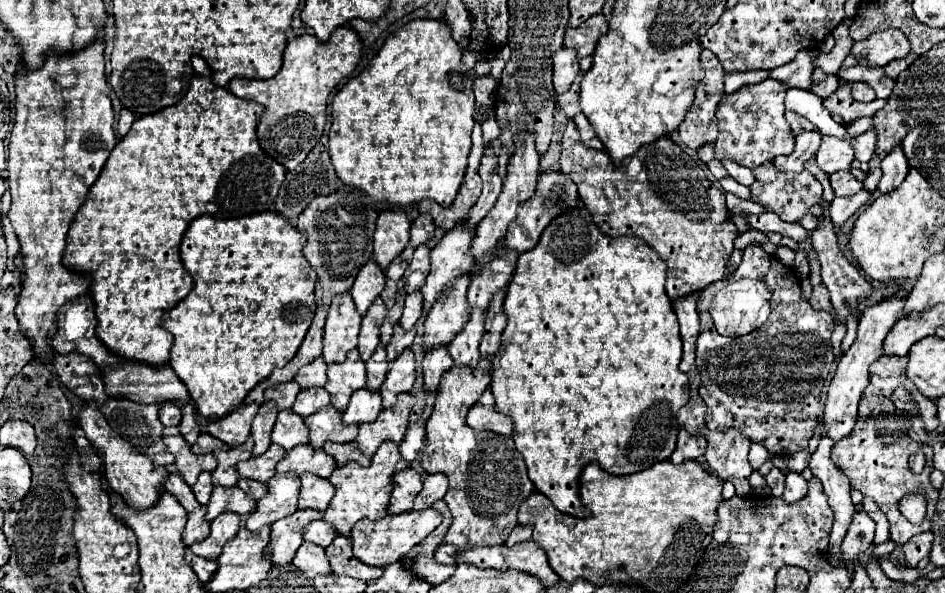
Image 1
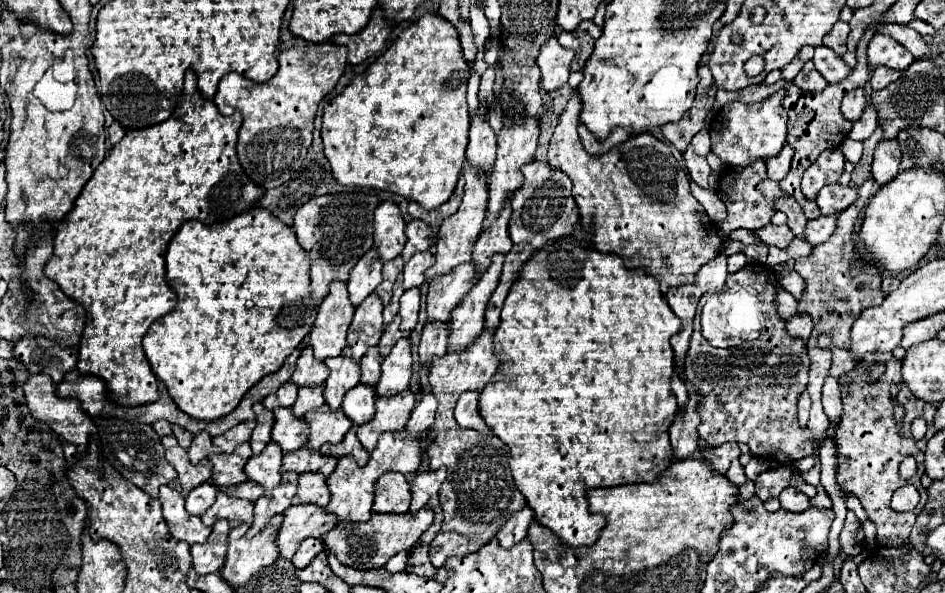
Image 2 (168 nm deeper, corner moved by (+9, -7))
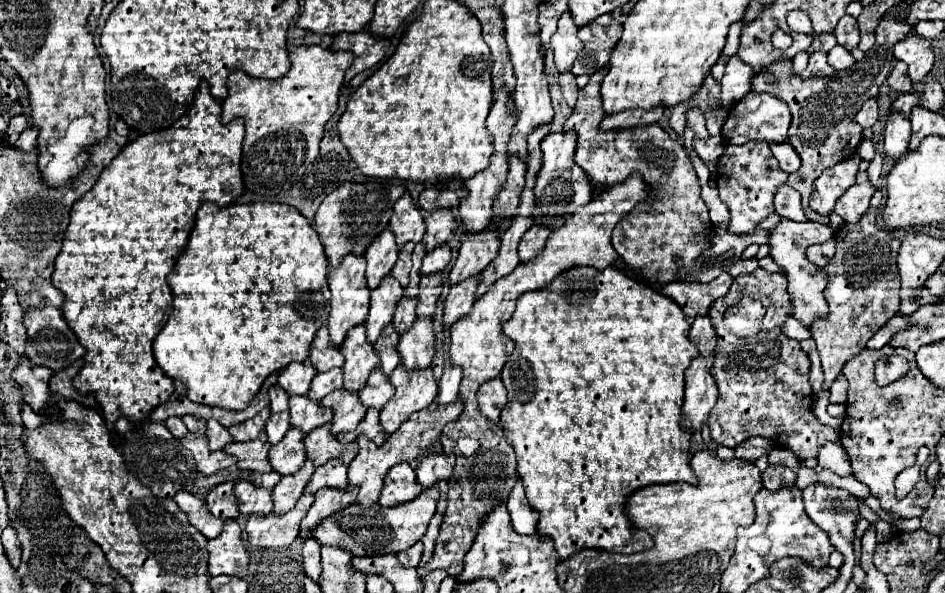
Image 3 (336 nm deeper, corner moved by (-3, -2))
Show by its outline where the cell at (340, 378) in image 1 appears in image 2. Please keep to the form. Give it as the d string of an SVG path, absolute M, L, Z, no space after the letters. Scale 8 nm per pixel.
M348 347L338 357L326 359L324 363L330 369L330 375L324 383L326 403L330 409L340 409L346 391L360 383L360 365L352 361L352 357L348 355Z

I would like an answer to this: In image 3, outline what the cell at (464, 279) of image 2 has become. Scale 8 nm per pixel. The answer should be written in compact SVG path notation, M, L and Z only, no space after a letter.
M488 228L484 234L476 234L476 238L464 238L462 234L462 246L456 258L454 268L450 270L450 284L458 284L466 278L472 278L480 274L498 254L500 240L496 234L492 234L492 228Z

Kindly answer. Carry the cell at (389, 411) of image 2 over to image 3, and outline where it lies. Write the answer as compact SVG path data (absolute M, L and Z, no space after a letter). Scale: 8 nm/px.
M400 366L390 376L396 394L380 410L380 424L386 434L398 430L398 426L414 412L430 406L438 394L438 384L432 376L432 368L416 370L416 374L404 374Z

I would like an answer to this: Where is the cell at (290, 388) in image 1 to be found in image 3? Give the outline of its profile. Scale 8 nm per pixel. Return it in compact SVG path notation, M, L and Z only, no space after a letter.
M292 362L280 372L278 384L286 390L288 396L306 396L310 390L310 382L314 378L316 370L308 362Z

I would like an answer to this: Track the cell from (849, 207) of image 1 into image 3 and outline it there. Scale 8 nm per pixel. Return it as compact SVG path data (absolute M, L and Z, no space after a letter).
M782 218L780 224L772 230L772 238L770 238L770 256L784 268L786 272L786 278L788 278L788 292L790 292L790 298L792 298L792 308L794 308L794 316L804 324L804 326L810 326L814 318L818 316L824 316L828 312L826 308L826 300L822 296L824 288L826 288L826 282L828 282L828 276L816 266L816 264L810 264L804 256L804 250L810 246L810 244L820 244L820 242L826 242L834 236L830 224L820 224L820 222L794 222L794 220L788 220L788 218Z

